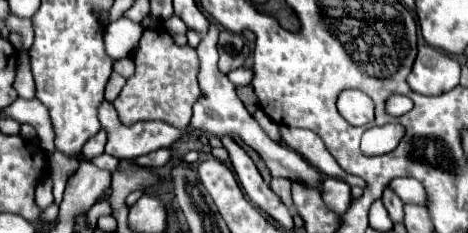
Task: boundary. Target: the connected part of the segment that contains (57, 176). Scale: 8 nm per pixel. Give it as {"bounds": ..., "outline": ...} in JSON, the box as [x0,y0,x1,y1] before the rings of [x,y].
{"bounds":[50,151,80,203],"outline":[[[54,151],[50,155],[50,179],[54,183],[54,201],[56,203],[60,203],[62,193],[64,193],[64,187],[66,187],[66,171],[76,171],[78,169],[78,159],[80,159],[80,155],[76,159],[66,159],[66,155],[62,155],[60,151]]]}

